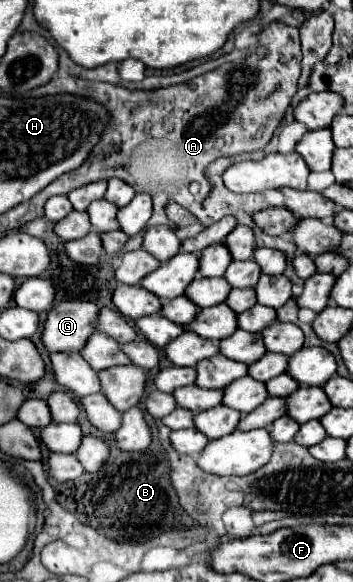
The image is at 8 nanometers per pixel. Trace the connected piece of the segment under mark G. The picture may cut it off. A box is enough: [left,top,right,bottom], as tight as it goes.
[43,301,99,353]

